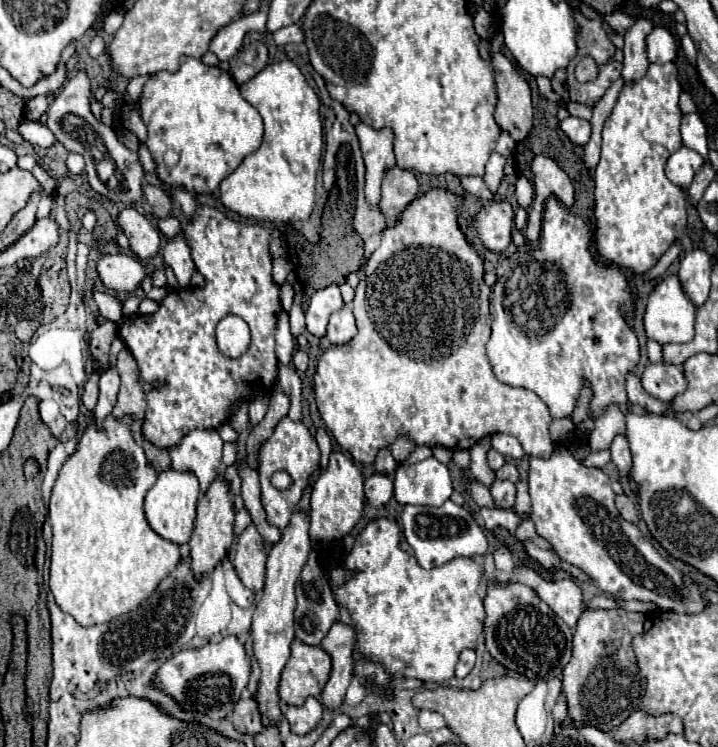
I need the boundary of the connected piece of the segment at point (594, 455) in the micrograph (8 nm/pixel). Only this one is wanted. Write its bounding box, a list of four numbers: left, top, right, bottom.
[583,450,611,466]

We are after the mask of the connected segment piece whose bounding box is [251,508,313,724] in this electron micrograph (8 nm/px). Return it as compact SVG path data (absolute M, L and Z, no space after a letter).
M295 508L289 524L281 530L281 540L275 542L269 550L267 558L267 578L263 588L263 600L257 604L253 614L253 642L255 642L255 658L261 664L261 684L259 684L259 710L261 714L271 722L279 724L281 720L281 708L279 708L279 696L277 696L277 684L283 666L289 660L289 646L295 640L293 634L293 612L297 606L295 600L295 582L299 580L299 574L303 566L309 560L309 554L313 552L313 542L309 536L309 510Z

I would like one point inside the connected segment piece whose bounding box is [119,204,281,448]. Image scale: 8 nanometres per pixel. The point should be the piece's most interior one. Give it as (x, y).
(176, 345)

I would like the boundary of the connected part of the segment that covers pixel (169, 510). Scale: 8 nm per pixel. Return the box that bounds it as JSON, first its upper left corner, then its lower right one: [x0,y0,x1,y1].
[145,470,199,544]

